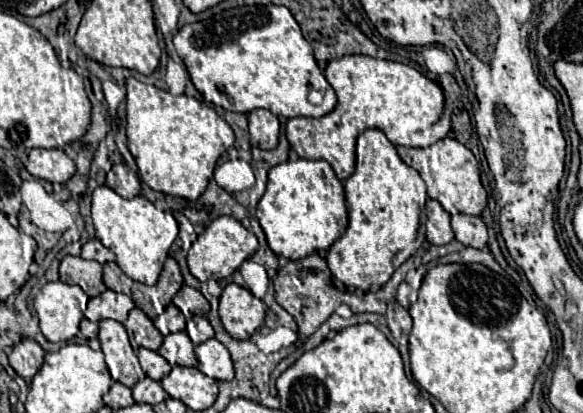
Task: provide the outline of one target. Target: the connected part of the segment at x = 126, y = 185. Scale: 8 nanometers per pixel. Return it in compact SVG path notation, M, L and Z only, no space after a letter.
M122 165L122 169L118 169L118 171L112 171L106 179L106 185L112 187L118 195L122 195L126 199L132 199L140 193L138 175L132 169L128 169L126 165Z

